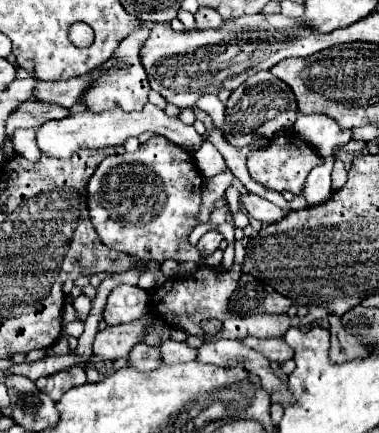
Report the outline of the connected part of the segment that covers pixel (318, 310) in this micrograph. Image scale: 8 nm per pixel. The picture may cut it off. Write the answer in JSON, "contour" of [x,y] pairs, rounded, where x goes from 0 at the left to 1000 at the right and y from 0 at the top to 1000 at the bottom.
{"contour":[[[823,704],[815,709],[815,723],[799,737],[794,737],[794,748],[810,751],[831,744],[839,737],[852,737],[865,730],[865,721],[847,704]]]}

